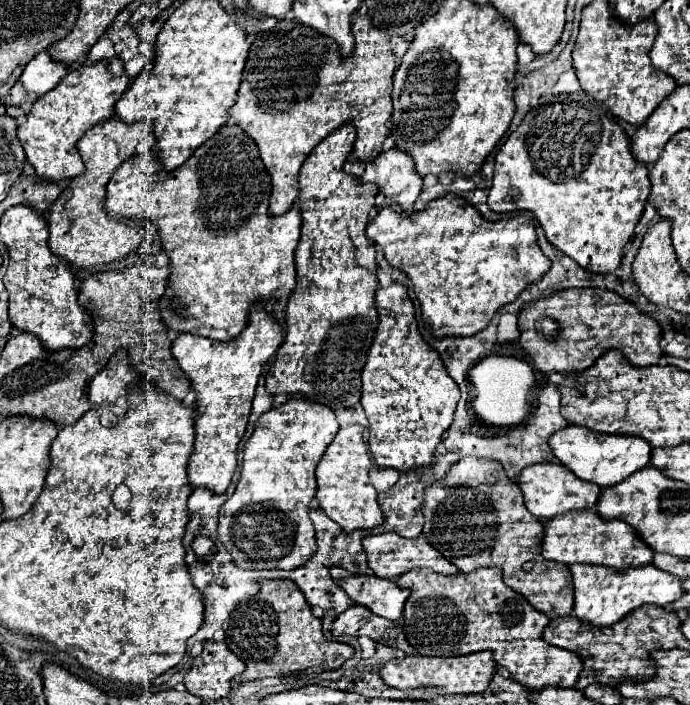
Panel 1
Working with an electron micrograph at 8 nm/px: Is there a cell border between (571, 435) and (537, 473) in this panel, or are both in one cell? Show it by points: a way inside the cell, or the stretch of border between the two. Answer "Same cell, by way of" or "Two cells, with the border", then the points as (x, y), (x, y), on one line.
Two cells, with the border (556, 460), (564, 464), (580, 480), (597, 484), (603, 489)

